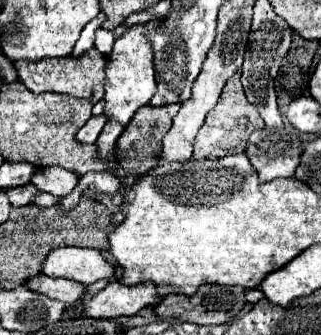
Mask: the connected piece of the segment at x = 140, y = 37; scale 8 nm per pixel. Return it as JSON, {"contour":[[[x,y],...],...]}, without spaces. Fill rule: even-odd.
{"contour":[[[151,21],[147,25],[133,25],[123,37],[119,37],[113,45],[113,51],[107,55],[107,69],[105,69],[105,109],[103,115],[107,117],[107,125],[103,127],[97,139],[97,157],[107,161],[115,157],[115,143],[123,133],[123,127],[133,119],[139,107],[147,105],[155,95],[155,71],[153,71],[153,57],[149,51],[149,41],[145,39],[145,31],[157,27],[161,21]]]}

